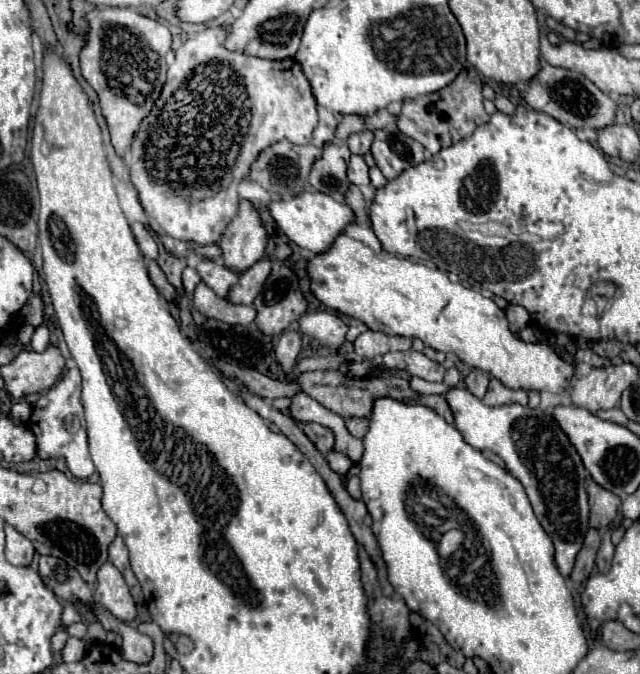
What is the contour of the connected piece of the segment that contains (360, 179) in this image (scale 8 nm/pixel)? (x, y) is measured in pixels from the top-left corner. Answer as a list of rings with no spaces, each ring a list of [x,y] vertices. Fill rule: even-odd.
[[[352,156],[348,164],[348,180],[356,186],[370,186],[370,176],[368,176],[368,166],[362,156]]]

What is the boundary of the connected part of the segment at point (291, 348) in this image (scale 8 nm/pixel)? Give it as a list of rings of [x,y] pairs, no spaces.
[[[288,330],[282,334],[278,346],[276,346],[276,356],[280,360],[280,364],[284,366],[286,372],[292,370],[294,362],[296,362],[296,356],[300,352],[300,334],[296,330]]]

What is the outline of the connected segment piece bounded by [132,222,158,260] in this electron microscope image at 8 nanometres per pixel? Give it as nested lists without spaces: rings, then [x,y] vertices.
[[[136,222],[136,224],[132,226],[132,230],[134,230],[134,236],[138,236],[138,246],[140,246],[142,254],[144,254],[146,258],[150,258],[150,260],[156,260],[156,256],[158,256],[156,238],[154,238],[140,222]]]

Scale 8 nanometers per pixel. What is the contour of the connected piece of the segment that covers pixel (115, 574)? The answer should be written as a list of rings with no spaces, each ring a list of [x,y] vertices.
[[[110,562],[98,570],[98,588],[94,598],[124,622],[132,622],[136,618],[136,604],[130,596],[128,584],[124,582],[120,570]]]

